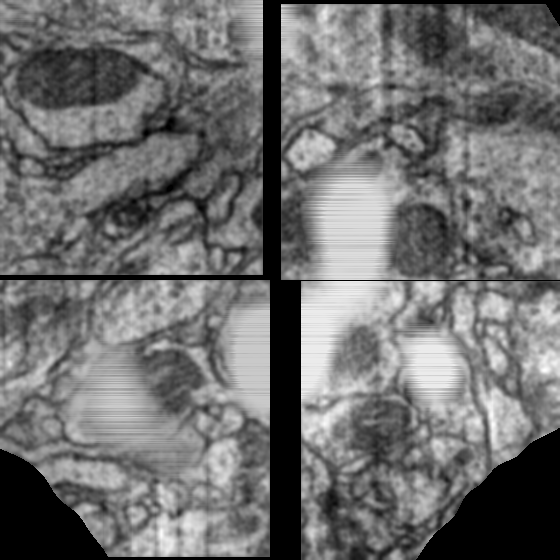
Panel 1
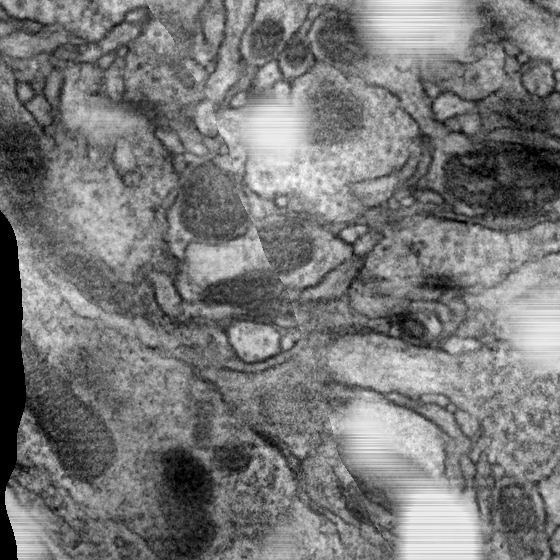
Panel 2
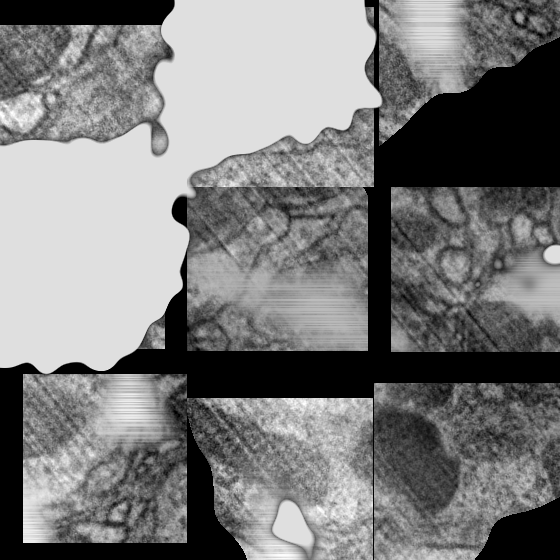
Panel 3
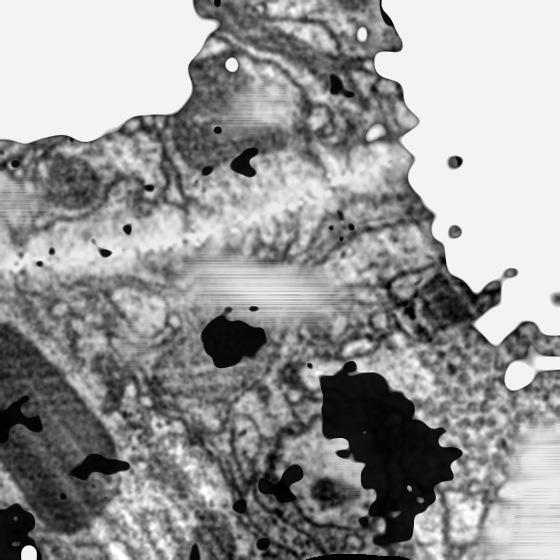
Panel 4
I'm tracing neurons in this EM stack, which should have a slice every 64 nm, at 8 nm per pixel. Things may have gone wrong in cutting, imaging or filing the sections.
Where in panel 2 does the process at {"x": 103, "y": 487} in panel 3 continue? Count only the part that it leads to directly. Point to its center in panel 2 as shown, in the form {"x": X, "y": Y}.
{"x": 378, "y": 192}

